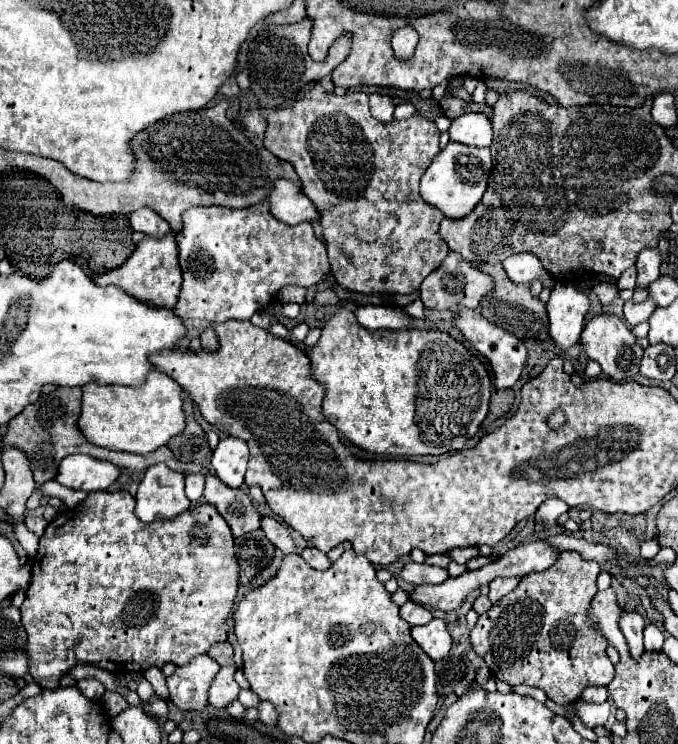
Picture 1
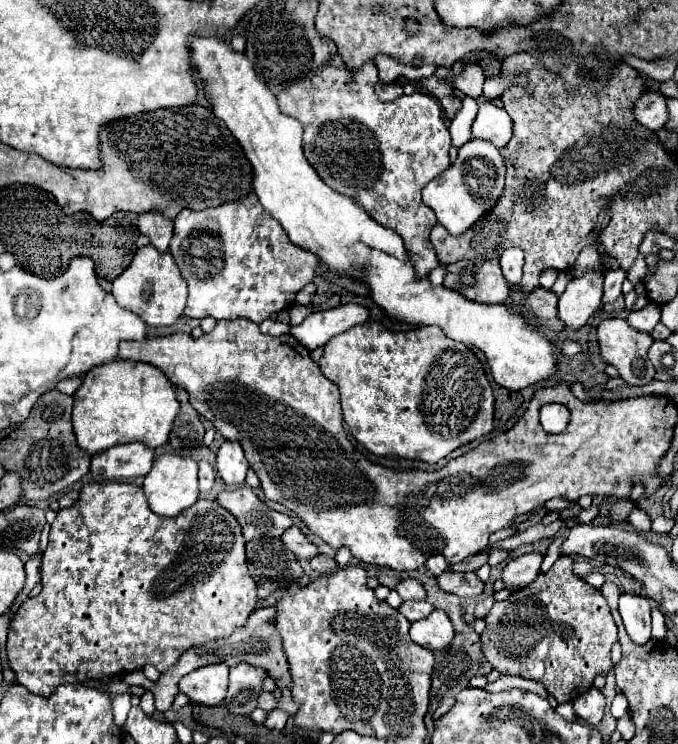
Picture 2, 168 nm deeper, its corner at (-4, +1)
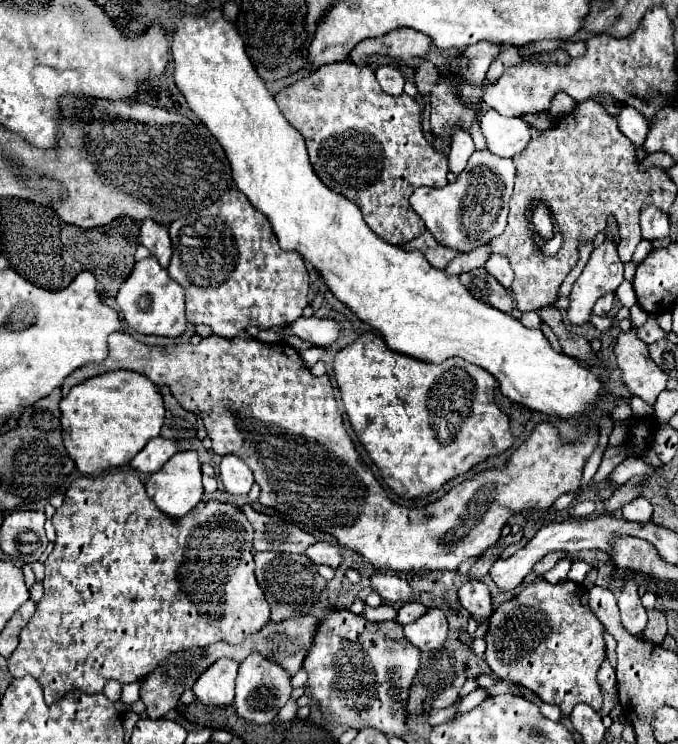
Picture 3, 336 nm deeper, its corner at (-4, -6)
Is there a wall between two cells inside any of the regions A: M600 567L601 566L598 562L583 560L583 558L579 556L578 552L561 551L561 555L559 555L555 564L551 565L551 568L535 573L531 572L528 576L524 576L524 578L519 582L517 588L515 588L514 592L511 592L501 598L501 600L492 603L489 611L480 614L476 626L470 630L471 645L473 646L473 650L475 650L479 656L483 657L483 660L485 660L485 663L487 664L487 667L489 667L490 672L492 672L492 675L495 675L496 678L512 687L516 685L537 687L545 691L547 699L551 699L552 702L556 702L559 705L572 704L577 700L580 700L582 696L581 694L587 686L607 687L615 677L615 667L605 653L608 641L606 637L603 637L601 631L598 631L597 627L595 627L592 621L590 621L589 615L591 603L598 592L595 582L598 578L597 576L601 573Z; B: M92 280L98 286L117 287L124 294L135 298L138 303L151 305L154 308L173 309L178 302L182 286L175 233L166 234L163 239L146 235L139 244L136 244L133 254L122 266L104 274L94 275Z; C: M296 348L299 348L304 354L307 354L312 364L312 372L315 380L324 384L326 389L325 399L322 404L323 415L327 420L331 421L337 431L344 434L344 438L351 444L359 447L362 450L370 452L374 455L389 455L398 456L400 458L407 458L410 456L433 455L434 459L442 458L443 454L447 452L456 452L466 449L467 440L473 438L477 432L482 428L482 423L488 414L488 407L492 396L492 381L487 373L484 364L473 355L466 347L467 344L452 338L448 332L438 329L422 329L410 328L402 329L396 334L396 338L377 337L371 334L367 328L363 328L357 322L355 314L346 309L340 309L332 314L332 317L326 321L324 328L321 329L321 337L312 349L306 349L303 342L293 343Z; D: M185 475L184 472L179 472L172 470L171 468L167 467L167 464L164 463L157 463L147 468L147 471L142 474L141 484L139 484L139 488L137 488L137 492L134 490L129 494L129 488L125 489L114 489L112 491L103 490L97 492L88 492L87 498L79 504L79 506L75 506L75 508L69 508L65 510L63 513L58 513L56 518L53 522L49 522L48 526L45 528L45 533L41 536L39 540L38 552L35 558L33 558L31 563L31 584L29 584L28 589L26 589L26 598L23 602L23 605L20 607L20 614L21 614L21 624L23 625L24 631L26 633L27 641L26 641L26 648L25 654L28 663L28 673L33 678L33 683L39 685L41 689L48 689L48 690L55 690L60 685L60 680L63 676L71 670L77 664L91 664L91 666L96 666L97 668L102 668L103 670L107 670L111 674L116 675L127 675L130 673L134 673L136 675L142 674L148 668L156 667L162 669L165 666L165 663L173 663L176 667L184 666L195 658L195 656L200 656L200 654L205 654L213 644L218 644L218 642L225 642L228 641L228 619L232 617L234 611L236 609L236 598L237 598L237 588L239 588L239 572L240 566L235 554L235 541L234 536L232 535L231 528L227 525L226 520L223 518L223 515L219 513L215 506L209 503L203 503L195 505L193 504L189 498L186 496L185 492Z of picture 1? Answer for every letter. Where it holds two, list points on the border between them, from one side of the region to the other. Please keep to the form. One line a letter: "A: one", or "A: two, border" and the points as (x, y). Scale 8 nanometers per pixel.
A: one
B: one
C: one
D: two, border (134, 494), (134, 513), (145, 523), (155, 519), (173, 517), (187, 509), (192, 503)

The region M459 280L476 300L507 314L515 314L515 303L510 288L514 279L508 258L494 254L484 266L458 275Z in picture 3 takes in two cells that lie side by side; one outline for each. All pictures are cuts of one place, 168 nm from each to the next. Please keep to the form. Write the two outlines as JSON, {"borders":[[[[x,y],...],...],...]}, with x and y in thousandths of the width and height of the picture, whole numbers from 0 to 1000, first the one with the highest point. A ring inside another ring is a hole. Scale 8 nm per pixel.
{"borders":[[[[726,340],[711,359],[715,360],[720,368],[724,368],[727,374],[732,374],[748,391],[752,391],[758,368],[748,345],[743,345],[740,341]]],[[[712,359],[676,370],[677,376],[702,403],[714,406],[748,422],[760,422],[760,407],[755,394],[720,368]]]]}

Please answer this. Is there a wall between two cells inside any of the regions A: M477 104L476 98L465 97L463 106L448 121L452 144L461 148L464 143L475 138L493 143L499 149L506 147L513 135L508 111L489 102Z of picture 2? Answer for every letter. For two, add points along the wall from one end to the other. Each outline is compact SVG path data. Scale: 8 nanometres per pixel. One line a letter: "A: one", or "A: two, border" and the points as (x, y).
A: two, border (478, 106), (473, 122), (470, 125), (472, 137)

